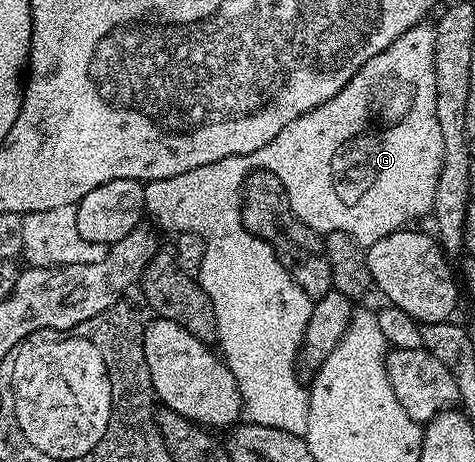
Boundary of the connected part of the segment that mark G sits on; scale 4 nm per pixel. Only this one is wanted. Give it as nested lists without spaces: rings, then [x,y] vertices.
[[[430,21],[417,23],[412,29],[408,29],[408,33],[396,37],[396,41],[392,41],[392,45],[388,45],[388,49],[384,49],[384,53],[376,53],[376,57],[372,57],[372,61],[365,63],[354,74],[352,81],[348,81],[348,85],[344,85],[344,89],[340,89],[340,93],[336,93],[336,97],[324,101],[324,105],[320,105],[316,109],[296,117],[296,121],[284,125],[284,129],[280,129],[280,133],[276,133],[276,137],[272,137],[272,141],[268,141],[268,145],[264,145],[264,149],[256,149],[247,155],[224,157],[224,161],[212,161],[212,165],[200,165],[200,169],[188,169],[188,173],[180,173],[176,177],[168,177],[167,179],[152,179],[145,184],[142,192],[144,211],[149,218],[151,215],[159,223],[159,225],[157,224],[159,228],[170,226],[171,232],[174,233],[180,231],[196,233],[204,241],[206,252],[204,253],[204,261],[196,272],[196,278],[202,284],[206,296],[212,301],[216,343],[222,346],[220,355],[226,367],[238,378],[238,388],[242,394],[242,415],[245,422],[268,425],[268,429],[284,429],[284,433],[305,436],[308,429],[308,409],[310,408],[310,392],[307,384],[305,382],[302,384],[298,380],[298,375],[300,376],[298,353],[302,349],[302,338],[306,332],[308,303],[305,298],[300,297],[298,286],[295,283],[289,281],[266,283],[266,267],[262,264],[264,244],[261,239],[257,239],[255,235],[248,233],[248,229],[242,220],[242,189],[246,185],[247,177],[254,171],[270,171],[276,177],[280,177],[280,181],[290,198],[294,215],[300,222],[319,233],[331,231],[348,233],[365,248],[372,246],[374,242],[380,241],[381,238],[388,237],[394,231],[401,231],[410,223],[408,222],[409,219],[418,219],[421,215],[429,216],[434,210],[436,181],[440,177],[440,167],[444,157],[444,141],[440,137],[440,125],[436,121],[435,49],[434,23]]]

